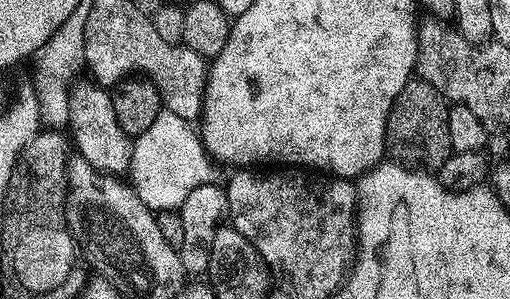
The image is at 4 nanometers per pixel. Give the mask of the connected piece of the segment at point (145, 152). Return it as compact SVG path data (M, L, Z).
M164 109L146 133L134 138L129 181L136 195L153 212L177 211L199 185L214 182L214 160L201 144L198 128L192 122Z

